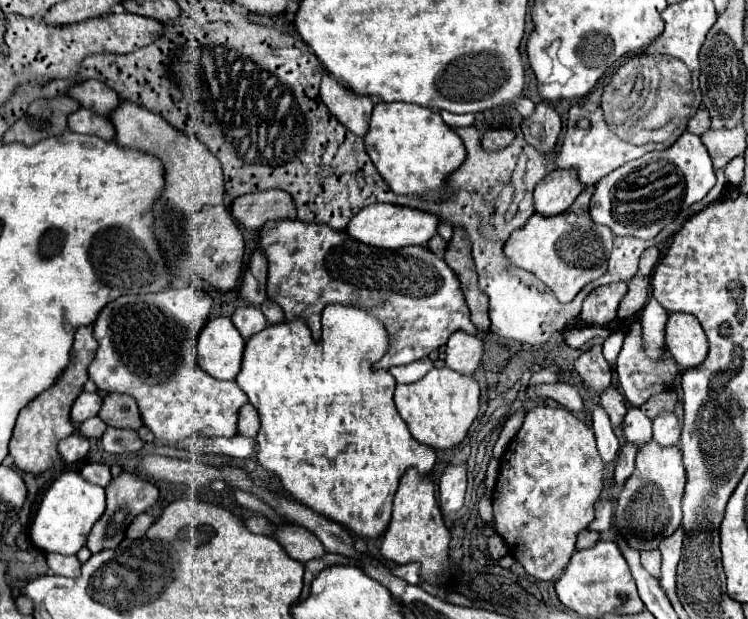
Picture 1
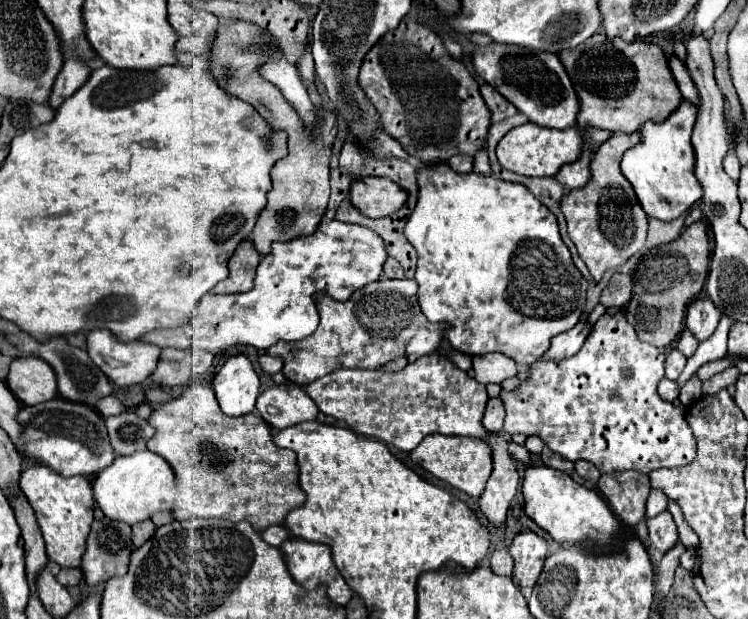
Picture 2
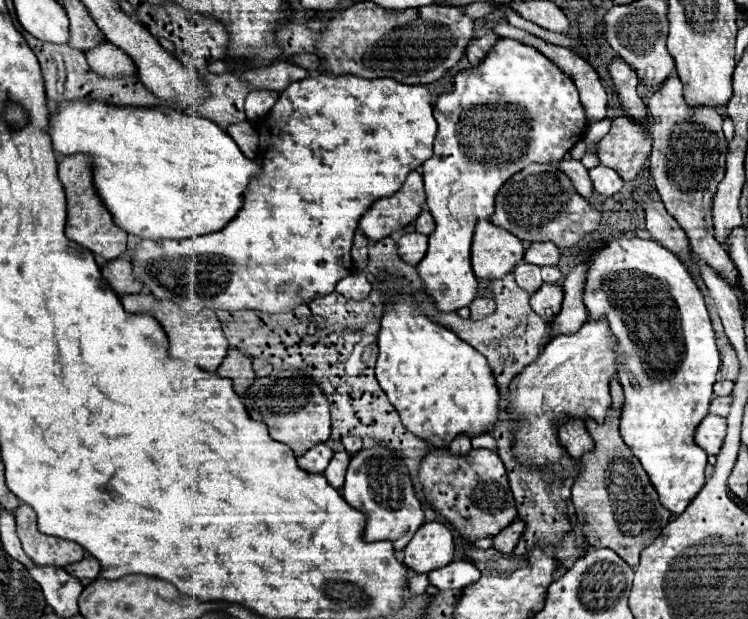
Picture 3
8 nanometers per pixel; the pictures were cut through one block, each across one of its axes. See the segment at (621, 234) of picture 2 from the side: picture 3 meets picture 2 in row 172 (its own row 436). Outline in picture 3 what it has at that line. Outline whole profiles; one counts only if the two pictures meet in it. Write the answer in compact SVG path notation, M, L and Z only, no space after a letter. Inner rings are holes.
M614 378L610 382L610 396L612 406L606 414L604 424L596 424L594 420L586 420L586 428L594 438L596 448L586 452L580 458L578 474L574 476L572 484L572 502L576 506L578 522L582 524L584 538L594 548L612 548L618 556L622 556L632 568L638 566L640 550L658 538L660 530L670 522L670 510L666 510L658 502L658 494L648 480L638 458L634 458L632 450L620 436L618 420L624 404L622 386ZM626 512L644 512L644 514L626 514Z

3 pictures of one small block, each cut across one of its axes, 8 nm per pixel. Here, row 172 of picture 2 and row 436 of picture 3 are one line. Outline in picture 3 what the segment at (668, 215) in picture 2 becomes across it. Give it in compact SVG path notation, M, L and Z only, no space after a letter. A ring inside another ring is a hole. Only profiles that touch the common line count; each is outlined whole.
M620 232L592 248L588 246L588 270L582 298L588 316L594 320L606 318L610 334L618 338L618 354L622 354L618 378L624 390L620 434L648 472L662 506L674 514L682 514L706 482L706 452L694 442L694 432L708 414L712 384L720 368L718 346L704 296L676 254L654 240L640 238L632 232Z

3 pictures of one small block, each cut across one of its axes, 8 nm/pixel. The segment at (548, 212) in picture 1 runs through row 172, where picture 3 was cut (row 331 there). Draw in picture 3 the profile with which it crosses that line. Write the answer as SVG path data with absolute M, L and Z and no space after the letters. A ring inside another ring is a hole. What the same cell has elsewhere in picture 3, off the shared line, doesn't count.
M578 264L564 280L564 302L562 310L556 314L556 318L550 324L548 340L558 334L572 334L574 330L582 328L588 320L588 310L582 302L582 290L584 290L584 276L586 266Z

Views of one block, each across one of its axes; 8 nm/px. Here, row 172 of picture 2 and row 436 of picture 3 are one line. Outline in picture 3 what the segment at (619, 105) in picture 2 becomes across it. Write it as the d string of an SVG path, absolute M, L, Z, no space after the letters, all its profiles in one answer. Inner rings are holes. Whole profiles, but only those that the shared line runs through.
M564 418L558 422L558 440L568 450L572 458L580 458L584 452L594 450L594 442L584 428L584 422L578 418Z

